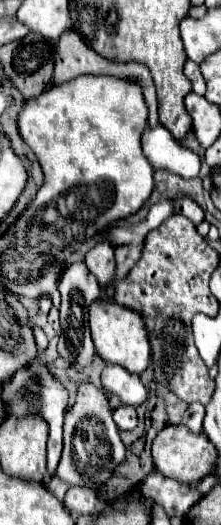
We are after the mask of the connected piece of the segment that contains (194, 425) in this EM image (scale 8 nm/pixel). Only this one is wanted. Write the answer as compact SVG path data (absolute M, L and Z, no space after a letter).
M195 402L195 404L191 404L189 408L187 408L187 412L183 414L183 424L185 426L189 426L193 432L199 432L201 430L201 424L203 424L203 418L205 415L205 406L203 404L199 404L199 402Z

